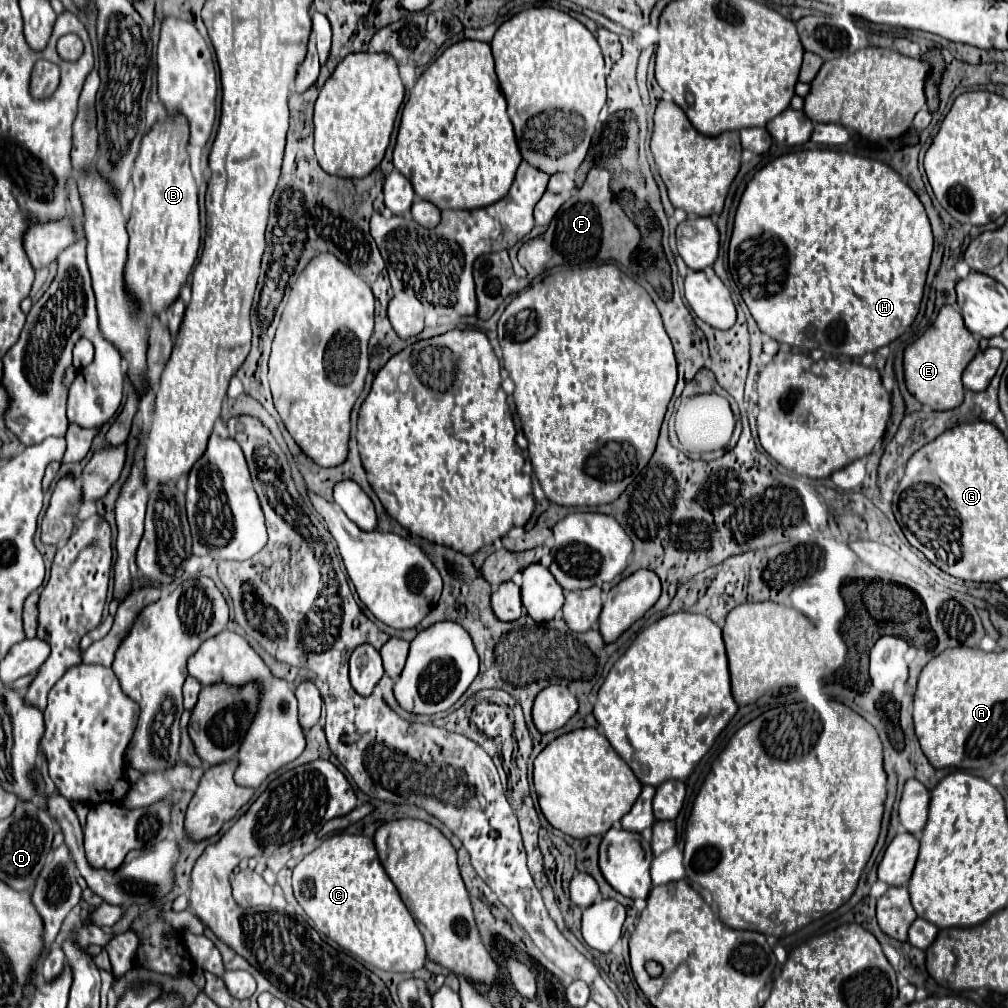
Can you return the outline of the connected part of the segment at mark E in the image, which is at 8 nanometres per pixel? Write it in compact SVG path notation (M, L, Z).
M942 306L936 322L904 350L904 376L912 396L934 410L952 410L964 400L962 372L980 350L974 334L964 326L962 314L954 306Z

